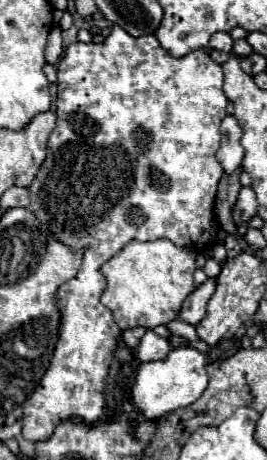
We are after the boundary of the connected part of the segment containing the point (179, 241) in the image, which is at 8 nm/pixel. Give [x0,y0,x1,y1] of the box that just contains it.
[23,27,228,441]

